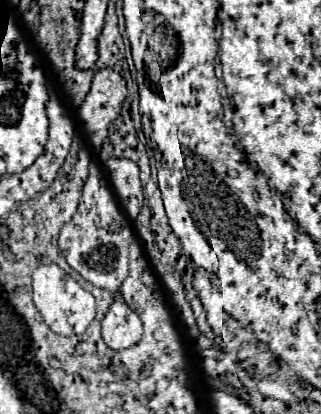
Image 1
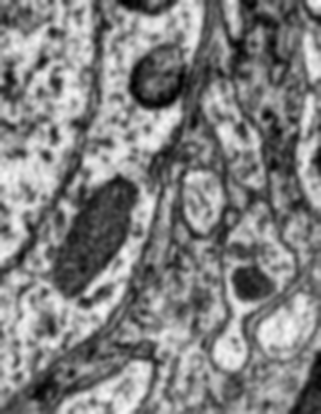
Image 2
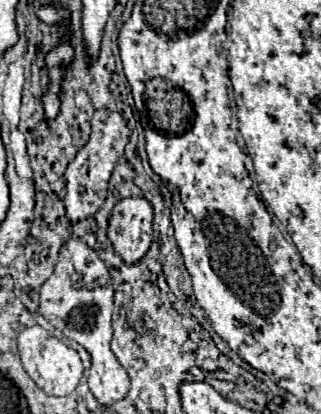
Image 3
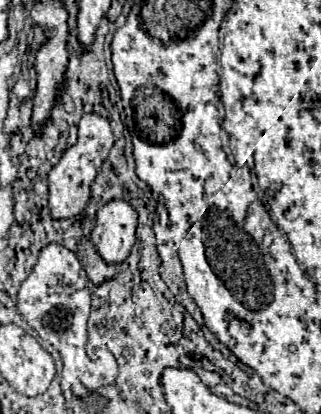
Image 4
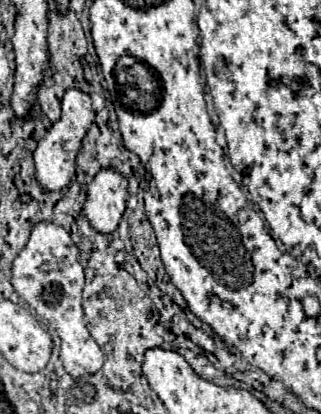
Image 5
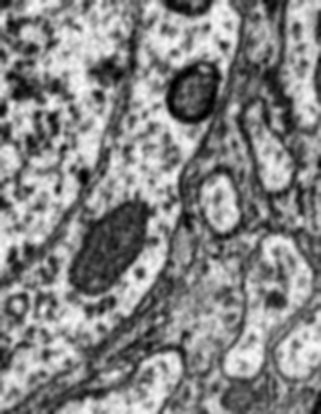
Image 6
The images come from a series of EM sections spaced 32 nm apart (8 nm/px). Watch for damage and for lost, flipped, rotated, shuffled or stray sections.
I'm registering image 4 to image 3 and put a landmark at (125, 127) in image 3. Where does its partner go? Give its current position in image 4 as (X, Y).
(113, 132)

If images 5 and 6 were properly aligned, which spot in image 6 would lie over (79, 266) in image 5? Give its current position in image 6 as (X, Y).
(247, 273)

